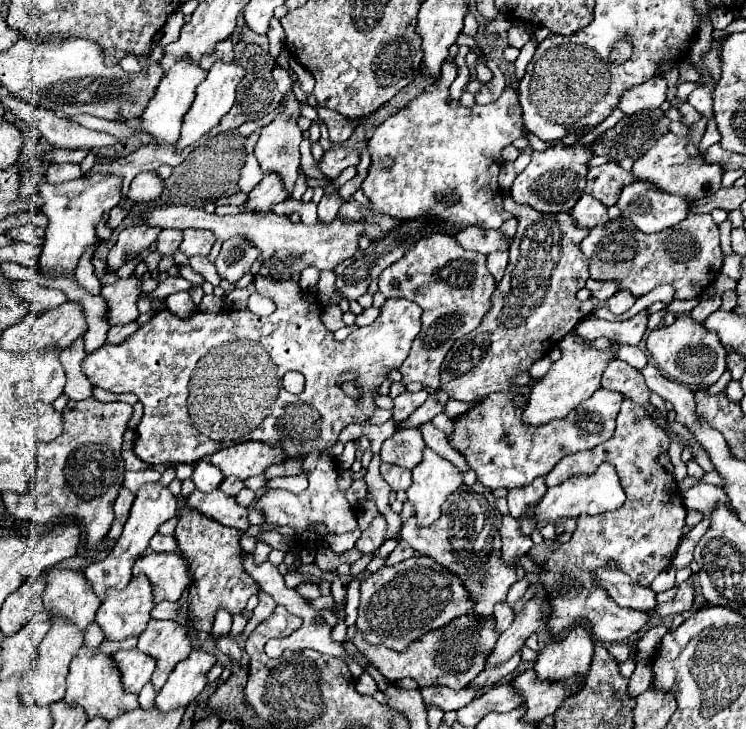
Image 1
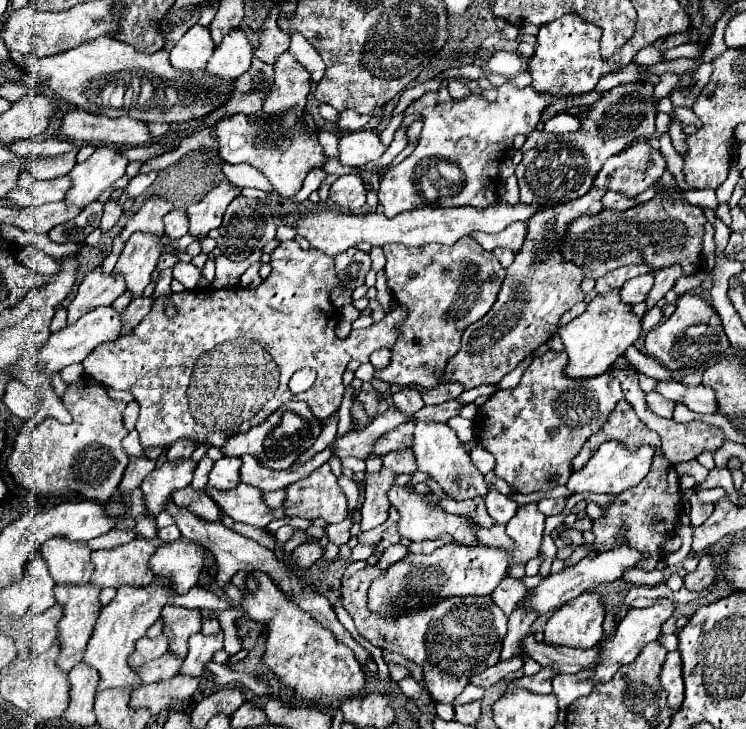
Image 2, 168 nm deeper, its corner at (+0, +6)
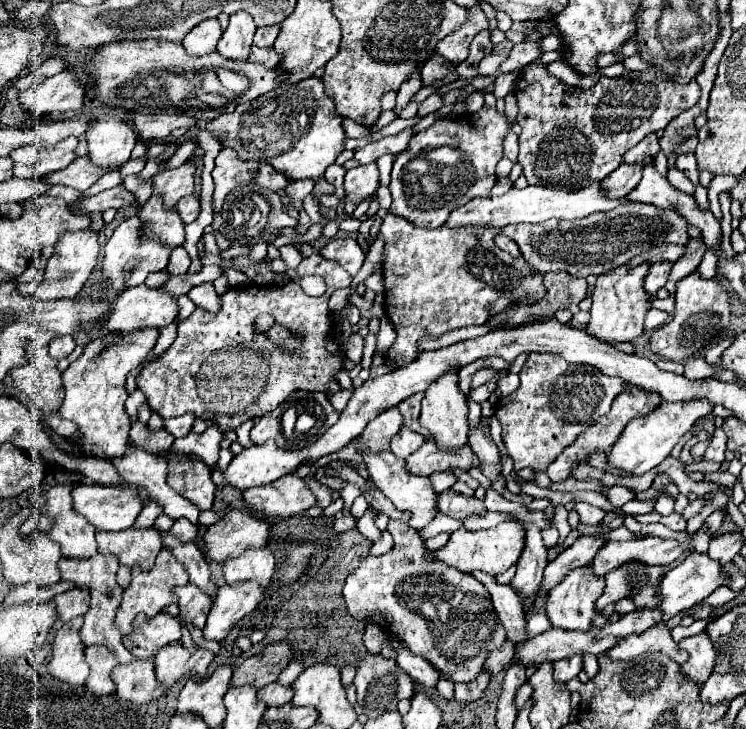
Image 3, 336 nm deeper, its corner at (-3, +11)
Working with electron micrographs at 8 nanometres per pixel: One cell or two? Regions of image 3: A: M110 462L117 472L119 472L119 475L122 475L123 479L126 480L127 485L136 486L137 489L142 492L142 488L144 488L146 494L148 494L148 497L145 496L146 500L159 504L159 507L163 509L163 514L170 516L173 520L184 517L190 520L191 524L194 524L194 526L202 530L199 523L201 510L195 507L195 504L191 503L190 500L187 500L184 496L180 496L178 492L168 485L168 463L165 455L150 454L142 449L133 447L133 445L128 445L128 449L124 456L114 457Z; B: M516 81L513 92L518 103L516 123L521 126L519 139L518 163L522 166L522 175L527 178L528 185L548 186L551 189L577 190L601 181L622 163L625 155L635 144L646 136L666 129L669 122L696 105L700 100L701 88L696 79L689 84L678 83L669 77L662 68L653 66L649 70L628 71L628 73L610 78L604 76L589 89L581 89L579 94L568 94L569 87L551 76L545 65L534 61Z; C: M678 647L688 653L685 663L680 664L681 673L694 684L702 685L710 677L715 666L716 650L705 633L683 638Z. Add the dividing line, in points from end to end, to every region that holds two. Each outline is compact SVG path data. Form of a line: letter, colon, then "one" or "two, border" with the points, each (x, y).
A: one
B: one
C: one

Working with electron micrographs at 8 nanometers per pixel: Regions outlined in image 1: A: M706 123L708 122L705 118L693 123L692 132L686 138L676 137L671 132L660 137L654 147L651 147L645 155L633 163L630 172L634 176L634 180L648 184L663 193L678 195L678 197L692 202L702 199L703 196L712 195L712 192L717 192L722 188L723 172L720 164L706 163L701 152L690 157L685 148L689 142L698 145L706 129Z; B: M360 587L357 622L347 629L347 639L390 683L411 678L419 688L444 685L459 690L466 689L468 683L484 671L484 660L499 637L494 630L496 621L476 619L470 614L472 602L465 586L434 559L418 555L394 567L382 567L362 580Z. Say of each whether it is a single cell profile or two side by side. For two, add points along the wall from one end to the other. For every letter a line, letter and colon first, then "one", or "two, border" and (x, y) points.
A: one
B: two, border (469, 614), (431, 630), (403, 652), (368, 643), (354, 626)

